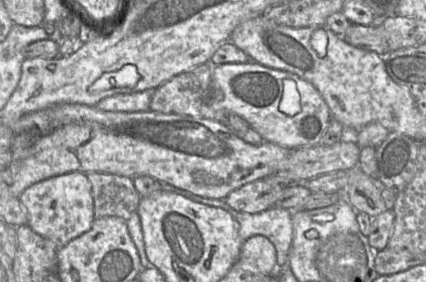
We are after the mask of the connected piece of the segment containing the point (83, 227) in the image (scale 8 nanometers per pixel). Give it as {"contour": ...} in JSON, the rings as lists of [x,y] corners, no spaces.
{"contour":[[[70,172],[37,182],[25,189],[18,199],[27,213],[27,224],[58,249],[88,231],[95,219],[91,185],[83,172]]]}

